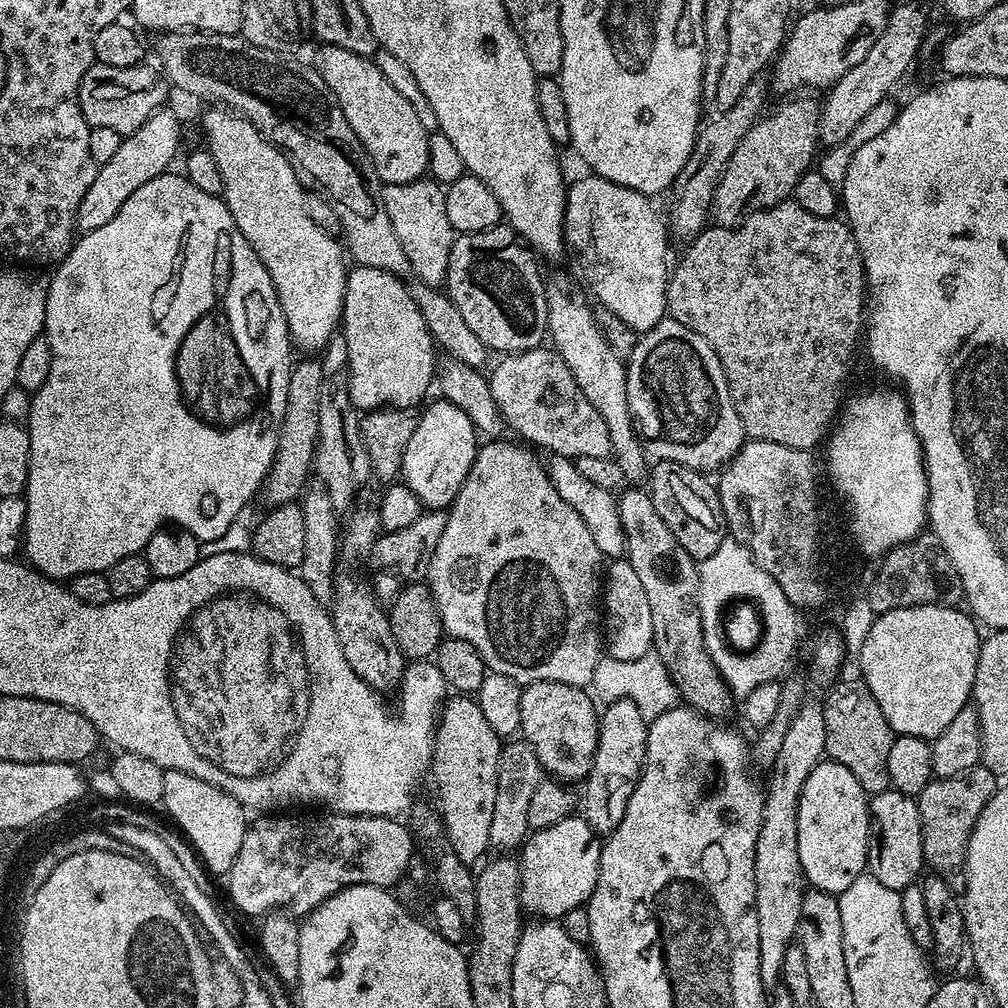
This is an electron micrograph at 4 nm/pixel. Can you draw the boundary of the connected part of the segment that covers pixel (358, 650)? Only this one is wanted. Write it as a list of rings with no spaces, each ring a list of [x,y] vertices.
[[[341,571],[334,581],[330,615],[338,646],[342,646],[346,662],[350,662],[350,670],[375,692],[387,694],[391,688],[393,691],[404,676],[406,658],[398,650],[398,642],[394,642],[394,630],[390,630],[387,611],[376,600],[373,585],[352,572]]]

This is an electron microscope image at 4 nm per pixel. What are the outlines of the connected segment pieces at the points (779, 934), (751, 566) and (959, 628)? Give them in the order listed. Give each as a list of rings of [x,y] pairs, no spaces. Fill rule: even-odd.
[[[805,702],[786,730],[782,750],[774,762],[762,810],[762,830],[758,830],[758,846],[754,850],[754,886],[758,914],[758,970],[765,989],[772,990],[781,983],[783,959],[788,944],[795,941],[802,914],[802,898],[806,881],[802,862],[798,862],[798,802],[810,770],[825,755],[826,726],[819,703]]]
[[[726,538],[710,558],[699,561],[700,569],[700,606],[704,618],[704,645],[714,662],[714,666],[722,674],[722,678],[728,683],[728,689],[733,697],[743,698],[750,694],[750,690],[762,686],[762,682],[780,680],[785,675],[784,667],[792,660],[796,652],[796,616],[798,609],[786,598],[782,592],[782,586],[758,566],[758,562],[752,557],[752,551],[745,544],[739,544],[737,540]],[[740,596],[756,596],[760,604],[764,604],[764,616],[768,616],[768,636],[764,636],[764,644],[760,644],[760,652],[756,656],[734,656],[720,640],[717,619],[718,606],[724,604],[729,598]]]
[[[927,604],[926,606],[902,606],[898,610],[879,613],[866,634],[858,653],[860,659],[859,679],[874,694],[886,722],[890,722],[896,736],[912,735],[931,741],[954,718],[958,710],[969,707],[974,686],[974,674],[978,666],[978,654],[982,643],[982,632],[977,621],[967,611],[947,604]]]

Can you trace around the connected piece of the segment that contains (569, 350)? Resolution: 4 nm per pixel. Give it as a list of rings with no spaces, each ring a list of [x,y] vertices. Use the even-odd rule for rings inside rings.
[[[556,272],[552,277],[547,277],[544,280],[544,293],[546,294],[546,306],[548,307],[547,335],[550,337],[551,347],[562,358],[562,362],[566,362],[574,382],[578,382],[578,390],[582,390],[582,394],[586,394],[586,402],[590,402],[590,406],[594,406],[594,410],[598,410],[602,422],[606,422],[606,430],[610,430],[611,455],[622,470],[625,481],[643,481],[649,475],[650,460],[645,453],[640,437],[636,435],[636,427],[630,414],[630,398],[626,398],[628,370],[625,361],[612,349],[610,342],[606,342],[602,330],[598,330],[596,319],[592,316],[593,305],[591,303],[587,304],[572,289],[571,282],[562,273]]]

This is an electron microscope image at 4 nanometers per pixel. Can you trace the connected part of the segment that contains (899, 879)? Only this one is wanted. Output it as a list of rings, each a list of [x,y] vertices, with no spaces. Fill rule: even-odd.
[[[895,790],[879,792],[870,800],[870,820],[874,832],[880,835],[880,853],[869,855],[867,871],[882,886],[903,892],[921,879],[920,871],[925,871],[922,834],[920,833],[920,811],[913,797]],[[920,876],[920,877],[919,877]]]

